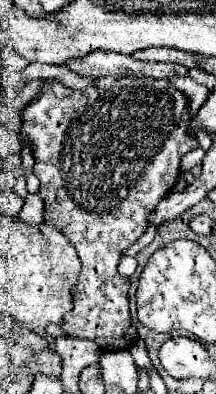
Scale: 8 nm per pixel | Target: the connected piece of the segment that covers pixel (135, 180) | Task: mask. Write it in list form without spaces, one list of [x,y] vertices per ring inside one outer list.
[[[106,76],[106,78],[98,78],[94,84],[90,84],[84,90],[74,90],[64,86],[60,80],[56,78],[48,78],[44,80],[44,86],[40,90],[40,94],[26,104],[26,108],[22,110],[22,128],[20,128],[20,136],[22,136],[22,144],[28,144],[32,148],[34,154],[34,174],[40,180],[40,192],[38,196],[44,200],[44,222],[52,224],[54,228],[60,228],[60,232],[68,238],[68,242],[76,248],[78,258],[82,262],[82,270],[78,274],[76,286],[72,288],[72,312],[64,316],[64,332],[70,338],[88,338],[94,340],[104,352],[106,350],[122,350],[122,348],[130,348],[136,340],[138,340],[138,332],[134,322],[130,320],[130,310],[128,310],[128,288],[130,288],[130,280],[122,278],[118,274],[118,262],[122,252],[134,244],[148,228],[148,214],[156,208],[156,204],[174,188],[174,184],[180,178],[180,160],[186,152],[198,148],[198,140],[194,136],[190,136],[190,116],[188,116],[188,98],[186,94],[178,92],[170,80],[150,80],[146,76],[140,78],[116,78],[116,76]]]

